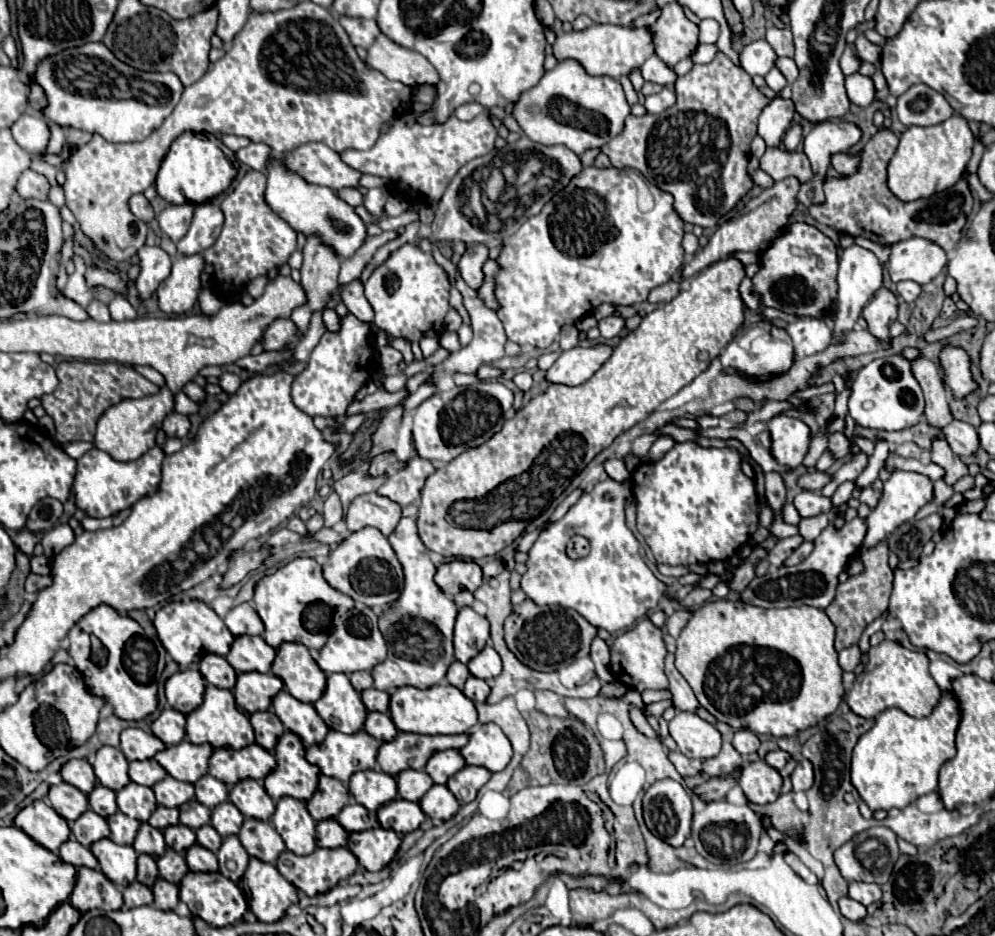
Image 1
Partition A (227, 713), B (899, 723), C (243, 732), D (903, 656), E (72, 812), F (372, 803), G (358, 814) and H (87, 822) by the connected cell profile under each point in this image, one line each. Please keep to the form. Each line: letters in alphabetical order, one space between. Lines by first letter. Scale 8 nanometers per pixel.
A C
B
D
E
F
G
H

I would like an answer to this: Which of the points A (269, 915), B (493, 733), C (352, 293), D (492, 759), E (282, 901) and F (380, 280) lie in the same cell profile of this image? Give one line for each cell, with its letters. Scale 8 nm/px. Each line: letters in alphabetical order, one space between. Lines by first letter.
A E
B D
C
F

